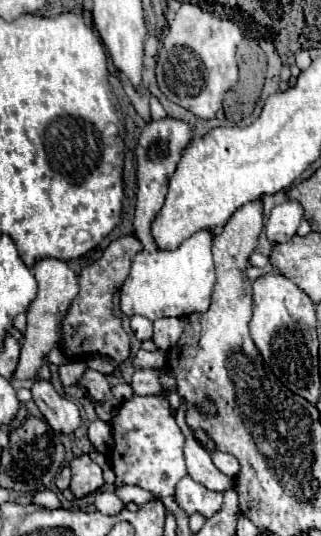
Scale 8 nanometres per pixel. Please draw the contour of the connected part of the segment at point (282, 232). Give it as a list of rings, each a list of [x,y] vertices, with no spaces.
[[[285,202],[271,210],[265,226],[265,236],[269,242],[281,244],[295,236],[303,220],[303,208],[297,202]]]

